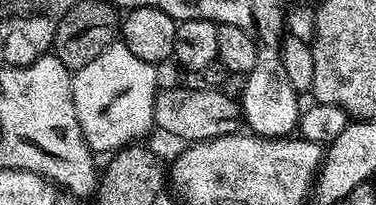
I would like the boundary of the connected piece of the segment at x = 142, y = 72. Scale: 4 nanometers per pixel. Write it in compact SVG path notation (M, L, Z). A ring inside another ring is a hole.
M115 42L88 66L73 73L70 85L78 106L80 130L86 145L95 154L113 154L120 148L141 141L154 125L154 100L160 93L159 69L132 54L125 44Z

